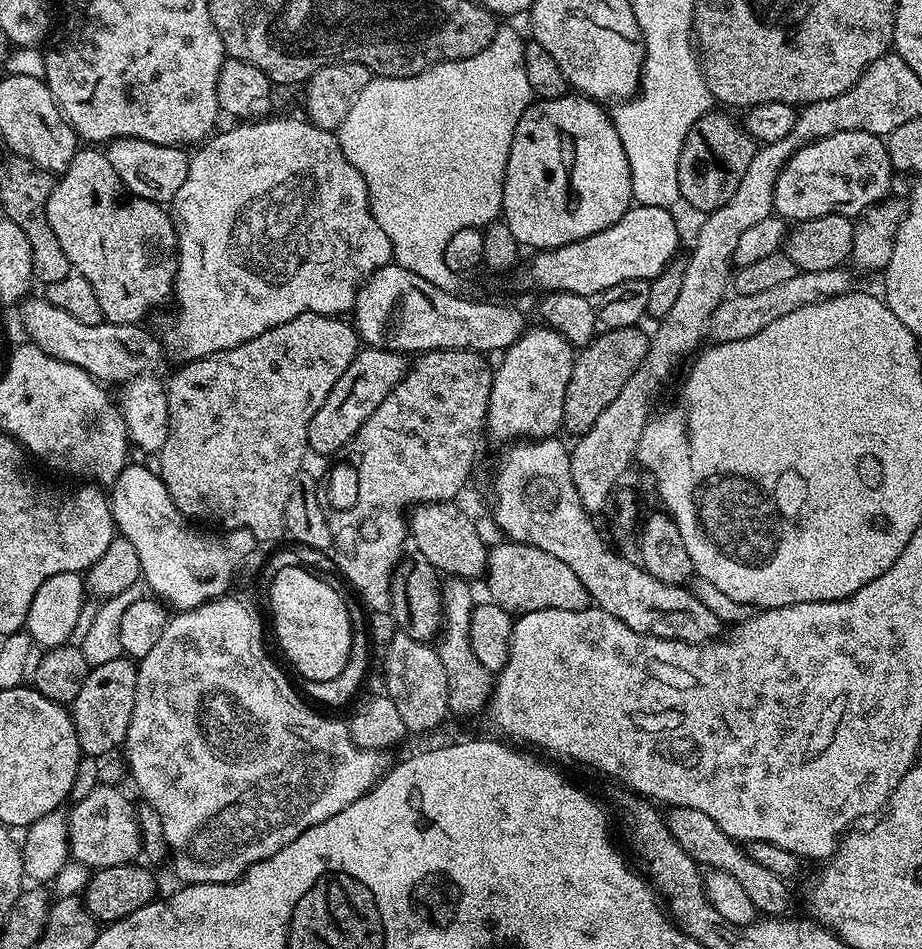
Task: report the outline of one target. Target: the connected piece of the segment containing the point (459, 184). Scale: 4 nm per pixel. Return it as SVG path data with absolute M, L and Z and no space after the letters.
M500 26L497 27L490 44L470 58L445 60L443 64L436 64L416 76L407 76L406 78L376 76L366 86L366 90L362 90L362 94L358 94L355 106L350 110L350 114L346 114L346 118L340 123L338 129L342 154L346 154L350 166L354 166L354 170L358 170L358 174L362 174L362 178L366 182L368 201L370 210L374 214L374 222L378 222L378 226L382 226L382 230L386 230L386 238L390 238L393 261L406 270L414 270L414 274L418 274L418 278L426 278L426 282L447 292L459 293L461 291L462 276L461 273L450 270L450 266L446 266L446 242L450 242L450 237L458 230L483 229L493 223L501 215L504 207L504 175L506 174L506 162L510 158L510 142L514 138L518 118L522 118L522 114L534 100L530 78L526 78L525 43L525 37L520 37L514 29Z

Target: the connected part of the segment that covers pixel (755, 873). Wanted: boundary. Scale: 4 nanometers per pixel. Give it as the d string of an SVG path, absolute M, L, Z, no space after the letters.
M682 806L669 807L666 821L670 834L674 834L678 846L682 846L686 854L690 854L692 861L705 869L725 872L733 876L746 889L746 895L750 898L750 902L754 902L757 913L768 918L784 918L789 915L788 907L792 904L792 896L784 885L787 884L785 877L766 866L761 866L759 862L754 862L754 858L750 858L747 847L729 838L722 830L722 826L714 822L714 818L702 814L702 810L690 810L690 806Z

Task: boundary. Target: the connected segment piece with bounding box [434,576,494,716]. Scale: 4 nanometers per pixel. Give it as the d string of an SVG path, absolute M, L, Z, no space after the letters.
M449 576L440 585L444 621L440 624L440 634L434 647L442 662L446 675L447 702L453 715L468 716L476 713L489 703L494 690L492 674L478 662L470 647L470 614L476 609L478 597L472 593L473 585L461 576Z

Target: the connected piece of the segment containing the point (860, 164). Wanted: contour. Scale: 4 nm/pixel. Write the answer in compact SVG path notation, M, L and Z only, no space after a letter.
M839 132L838 134L830 134L821 140L815 140L809 144L804 144L798 149L791 158L786 162L786 166L782 166L782 170L778 174L778 180L772 191L772 207L775 215L783 216L785 221L799 222L809 220L810 218L822 218L826 214L838 214L849 218L859 217L861 212L865 212L867 208L873 204L879 204L881 200L889 195L888 192L892 188L892 176L894 177L894 169L890 158L888 157L888 145L883 139L869 132Z

